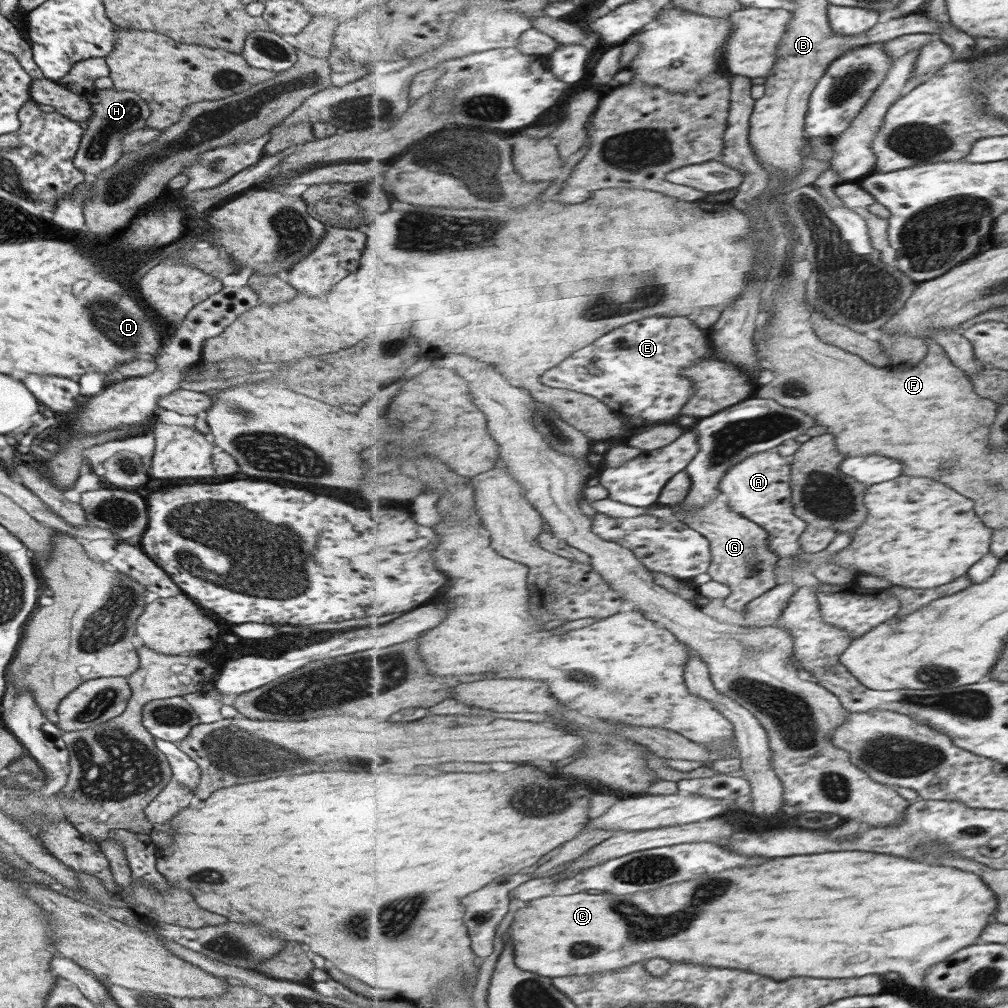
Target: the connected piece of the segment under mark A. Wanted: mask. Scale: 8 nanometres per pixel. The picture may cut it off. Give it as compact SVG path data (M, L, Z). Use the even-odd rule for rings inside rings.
M769 450L764 453L755 453L732 466L723 475L720 490L735 512L745 515L770 532L770 549L780 556L779 561L793 556L797 560L806 562L840 552L851 542L849 533L843 532L843 536L835 536L835 544L829 544L827 552L805 553L800 547L800 536L808 524L794 513L791 477L790 458L781 456L777 450Z

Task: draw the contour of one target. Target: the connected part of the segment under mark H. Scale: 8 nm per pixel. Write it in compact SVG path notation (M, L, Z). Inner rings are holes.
M94 89L88 95L87 101L92 113L86 123L72 163L86 177L93 178L99 171L105 170L120 157L122 153L120 140L123 136L146 126L146 118L150 110L147 103L131 91Z

